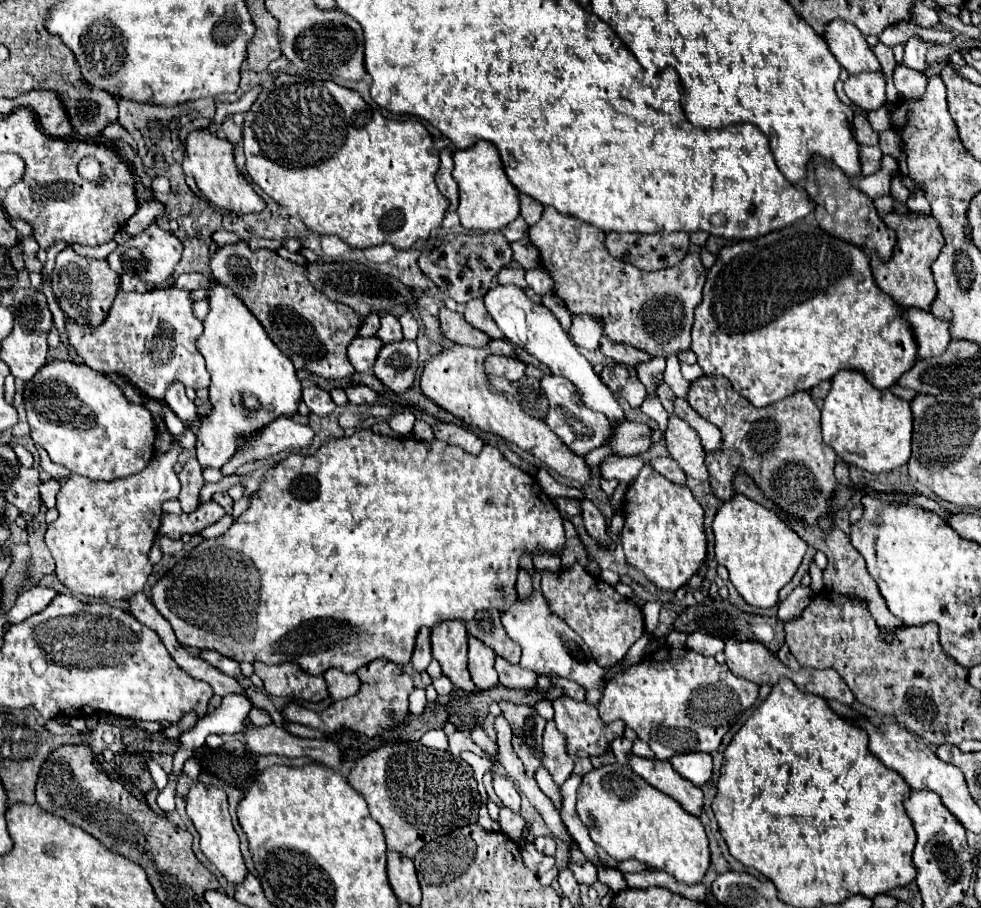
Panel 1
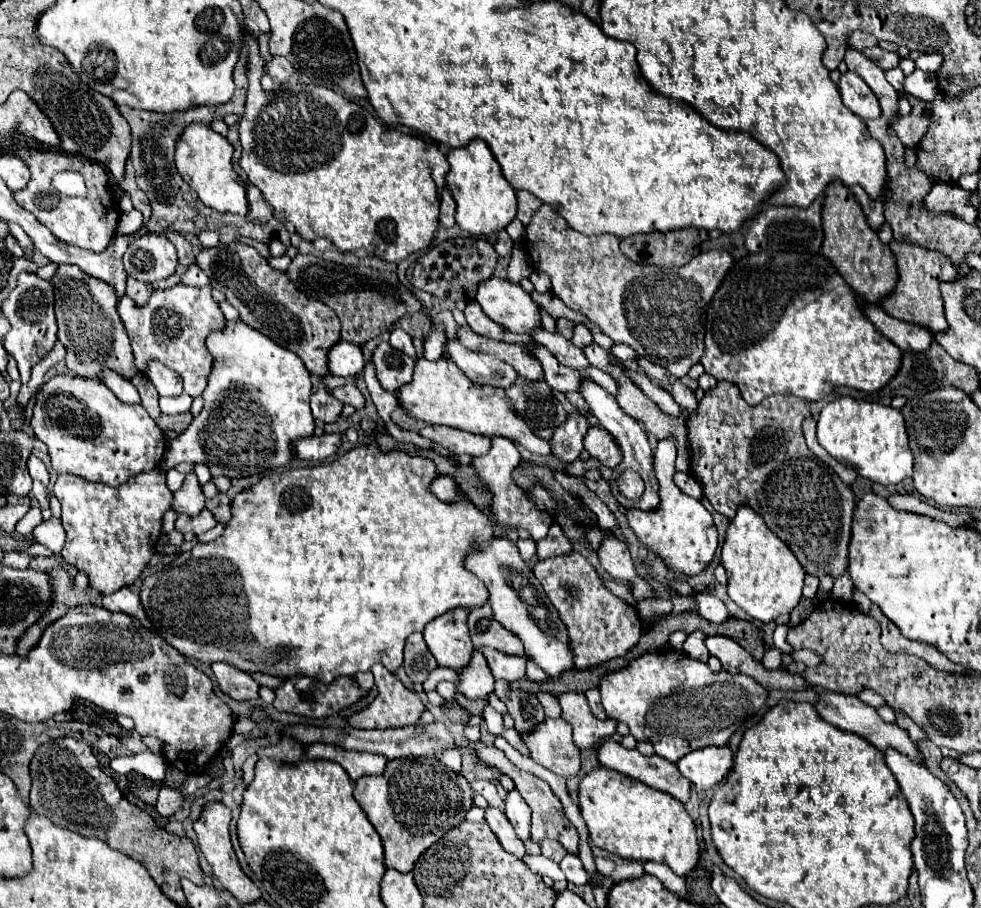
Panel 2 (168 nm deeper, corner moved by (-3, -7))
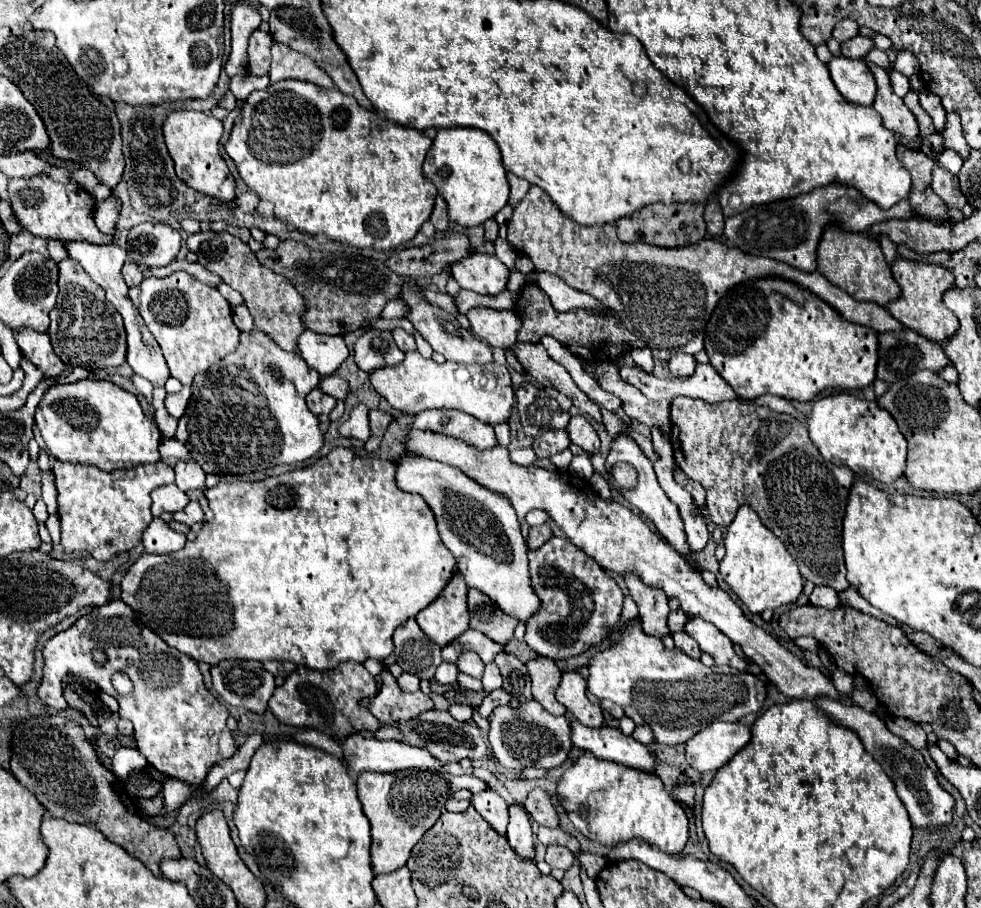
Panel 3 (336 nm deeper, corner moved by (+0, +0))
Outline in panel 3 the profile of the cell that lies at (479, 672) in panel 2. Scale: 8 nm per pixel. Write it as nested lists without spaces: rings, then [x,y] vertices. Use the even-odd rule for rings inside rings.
[[[462,652],[458,656],[458,670],[472,676],[472,678],[480,678],[484,672],[484,662],[480,660],[480,656],[476,652]]]

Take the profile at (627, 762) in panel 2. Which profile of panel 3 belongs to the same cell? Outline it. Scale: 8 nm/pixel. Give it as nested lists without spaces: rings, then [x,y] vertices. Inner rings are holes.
[[[570,720],[570,724],[574,746],[588,750],[602,760],[612,760],[646,772],[654,770],[654,752],[648,746],[636,742],[632,736],[624,736],[618,728],[586,728],[578,720]]]

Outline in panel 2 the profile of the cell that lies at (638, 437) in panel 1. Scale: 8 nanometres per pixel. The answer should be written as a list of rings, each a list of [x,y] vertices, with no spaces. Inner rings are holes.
[[[603,427],[589,429],[589,433],[585,437],[585,449],[589,451],[591,457],[599,459],[609,469],[615,469],[623,459],[619,445],[615,443],[615,439],[611,439],[609,431],[603,431]]]

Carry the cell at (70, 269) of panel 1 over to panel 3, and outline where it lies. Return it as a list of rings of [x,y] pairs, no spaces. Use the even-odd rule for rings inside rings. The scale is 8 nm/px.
[[[66,258],[58,264],[60,268],[60,292],[58,302],[50,312],[50,340],[54,352],[64,360],[64,364],[76,368],[108,368],[120,366],[126,356],[126,332],[122,316],[112,308],[104,296],[104,290],[76,264],[76,260]]]

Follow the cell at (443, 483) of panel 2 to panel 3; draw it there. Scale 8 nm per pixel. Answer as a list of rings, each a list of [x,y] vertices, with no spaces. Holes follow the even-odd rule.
[[[408,454],[396,460],[396,484],[402,492],[420,494],[432,508],[440,540],[452,552],[456,570],[470,588],[488,594],[506,614],[516,616],[520,622],[538,612],[540,600],[530,586],[526,540],[508,498],[486,490],[456,466]]]

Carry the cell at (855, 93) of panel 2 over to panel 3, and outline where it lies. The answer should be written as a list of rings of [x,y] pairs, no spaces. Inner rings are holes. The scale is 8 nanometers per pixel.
[[[834,56],[828,64],[830,76],[838,92],[852,104],[870,106],[876,96],[876,84],[864,60],[850,60]]]

